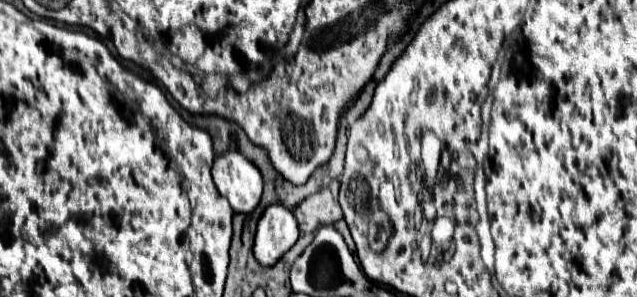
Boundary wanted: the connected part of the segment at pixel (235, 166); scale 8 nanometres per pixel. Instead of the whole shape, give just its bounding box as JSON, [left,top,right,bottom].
[211,151,261,213]

